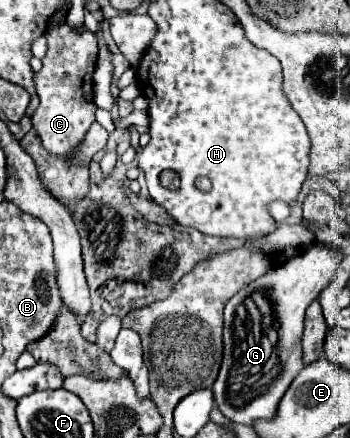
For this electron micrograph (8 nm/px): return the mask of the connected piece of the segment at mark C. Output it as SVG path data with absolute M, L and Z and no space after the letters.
M68 24L50 28L46 32L48 52L42 58L42 70L34 74L34 88L40 98L40 106L32 116L32 126L54 156L70 154L86 136L94 122L94 98L92 98L92 74L98 58L98 38L86 26L80 30Z

